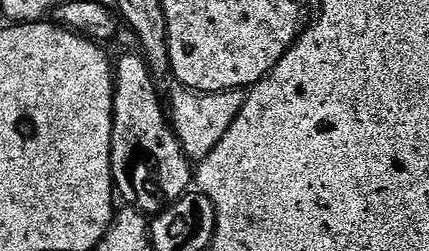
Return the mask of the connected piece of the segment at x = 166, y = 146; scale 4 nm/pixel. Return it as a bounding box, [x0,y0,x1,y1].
[110,52,192,215]

